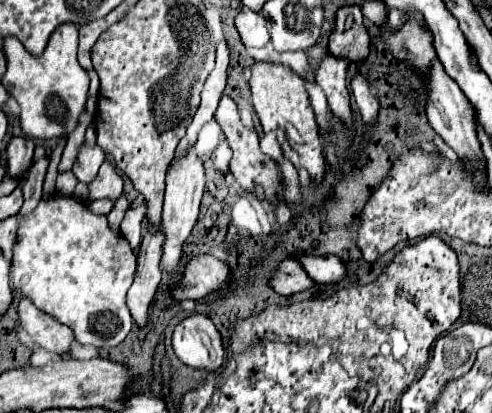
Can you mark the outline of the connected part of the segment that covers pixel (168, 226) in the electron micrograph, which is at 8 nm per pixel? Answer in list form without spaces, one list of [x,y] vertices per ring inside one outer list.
[[[189,147],[181,159],[173,161],[167,171],[167,189],[165,189],[165,203],[163,203],[163,231],[165,231],[165,243],[163,243],[163,259],[161,265],[167,273],[173,273],[181,259],[181,249],[185,239],[191,235],[191,229],[197,223],[199,217],[199,205],[201,195],[205,189],[205,169],[201,159],[195,153],[195,147]]]

